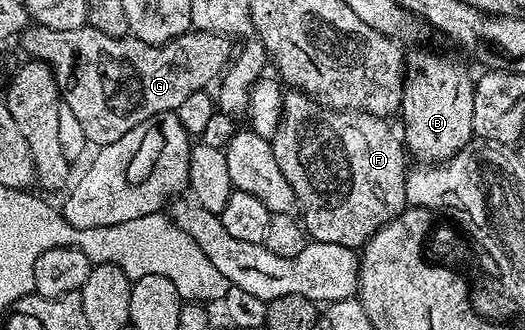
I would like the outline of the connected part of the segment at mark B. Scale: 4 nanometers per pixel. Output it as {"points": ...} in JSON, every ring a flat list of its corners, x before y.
{"points":[[409,51,407,55,407,74,405,93,401,98,399,119,405,122,403,142,408,154,417,158,421,165,436,165,450,159,459,149,463,149,473,138,471,113,475,110,473,96,474,76,469,76,459,64,445,55,436,55,433,51]]}

